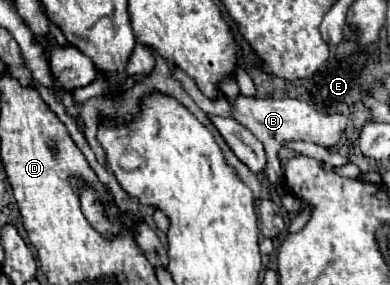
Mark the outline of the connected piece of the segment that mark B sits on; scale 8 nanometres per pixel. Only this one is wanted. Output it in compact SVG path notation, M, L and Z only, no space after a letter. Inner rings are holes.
M173 68L173 76L183 84L185 92L195 100L195 104L207 112L207 114L215 114L215 116L229 116L229 118L235 118L239 124L243 124L249 132L253 132L265 146L265 152L267 152L267 178L271 184L275 184L277 188L277 194L285 194L283 190L283 178L279 178L279 166L277 166L277 150L281 148L283 142L287 140L303 140L303 142L313 142L313 144L319 144L323 148L333 148L345 128L347 128L347 116L345 114L339 114L339 112L323 112L323 110L317 110L315 106L303 102L303 100L291 100L291 98L285 98L285 100L261 100L261 98L245 98L245 96L239 96L235 106L229 106L229 102L225 100L225 96L219 96L215 102L205 98L199 88L193 84L193 80L183 74L179 68Z

